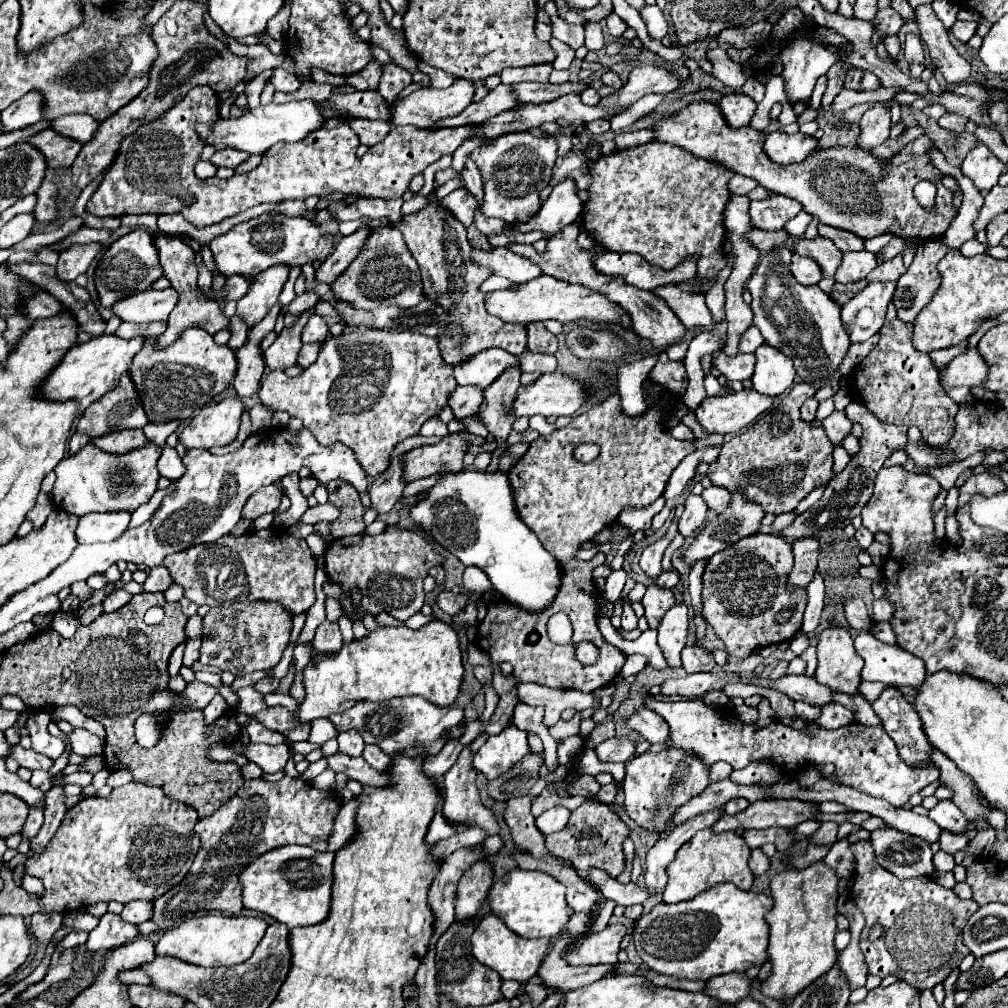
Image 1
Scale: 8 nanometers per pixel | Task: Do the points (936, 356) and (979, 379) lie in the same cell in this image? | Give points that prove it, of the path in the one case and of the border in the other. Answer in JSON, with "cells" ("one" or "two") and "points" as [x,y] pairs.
{"cells":"two","points":[[940,373],[945,370],[953,358],[966,352],[968,348]]}

